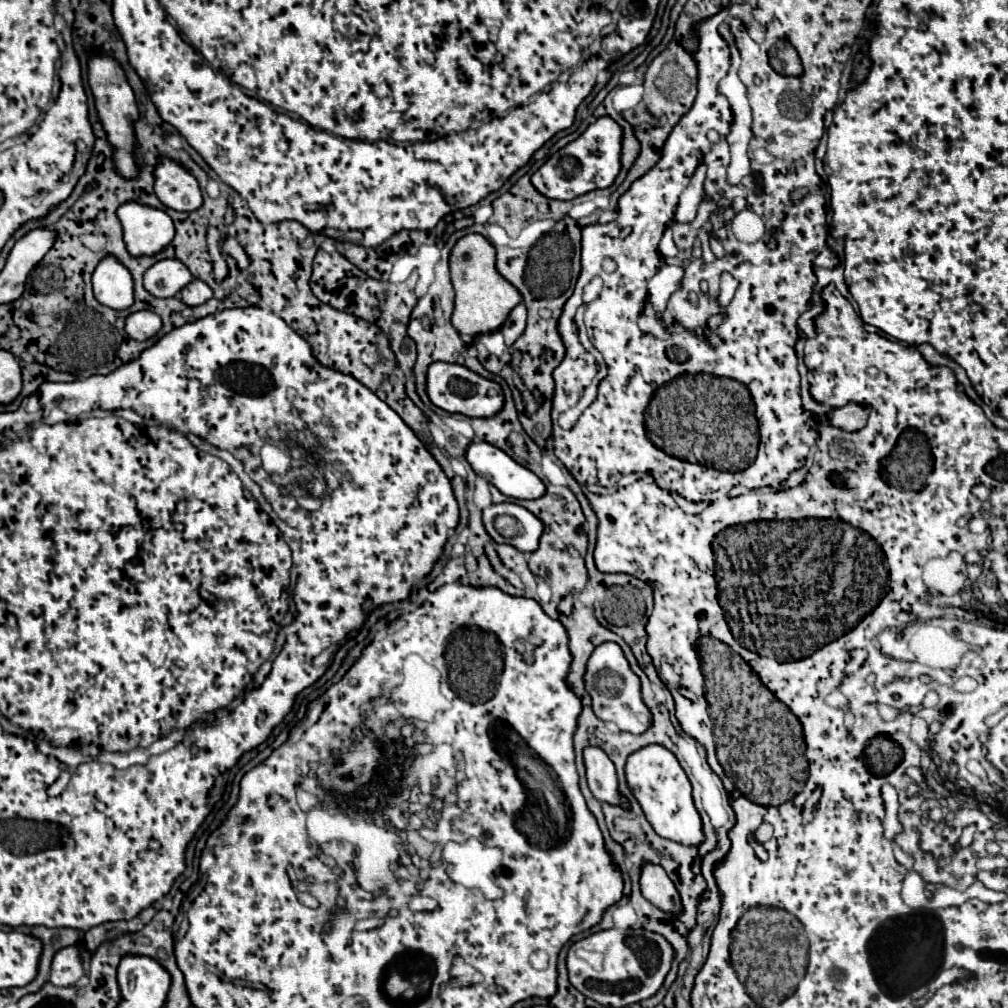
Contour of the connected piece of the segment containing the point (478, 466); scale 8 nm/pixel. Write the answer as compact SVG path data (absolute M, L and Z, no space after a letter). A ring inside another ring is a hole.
M476 441L468 447L466 459L476 475L488 479L506 497L538 499L546 493L546 485L536 473L522 467L494 445Z

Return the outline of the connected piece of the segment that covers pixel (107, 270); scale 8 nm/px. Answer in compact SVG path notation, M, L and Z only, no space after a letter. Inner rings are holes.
M112 255L104 257L98 263L92 275L92 287L94 287L94 297L104 307L122 311L132 307L134 303L132 275Z

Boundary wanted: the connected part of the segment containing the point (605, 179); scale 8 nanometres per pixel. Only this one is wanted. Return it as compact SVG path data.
M598 117L576 141L562 147L532 175L534 187L542 195L560 201L576 199L588 191L610 187L622 169L622 137L624 129L612 117Z

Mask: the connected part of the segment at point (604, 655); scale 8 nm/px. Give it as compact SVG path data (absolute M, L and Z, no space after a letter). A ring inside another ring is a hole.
M602 643L594 649L594 653L588 661L584 683L592 697L592 709L594 709L596 717L600 717L602 721L612 721L622 731L628 731L634 735L644 733L652 725L652 713L642 701L640 679L630 669L618 643Z

